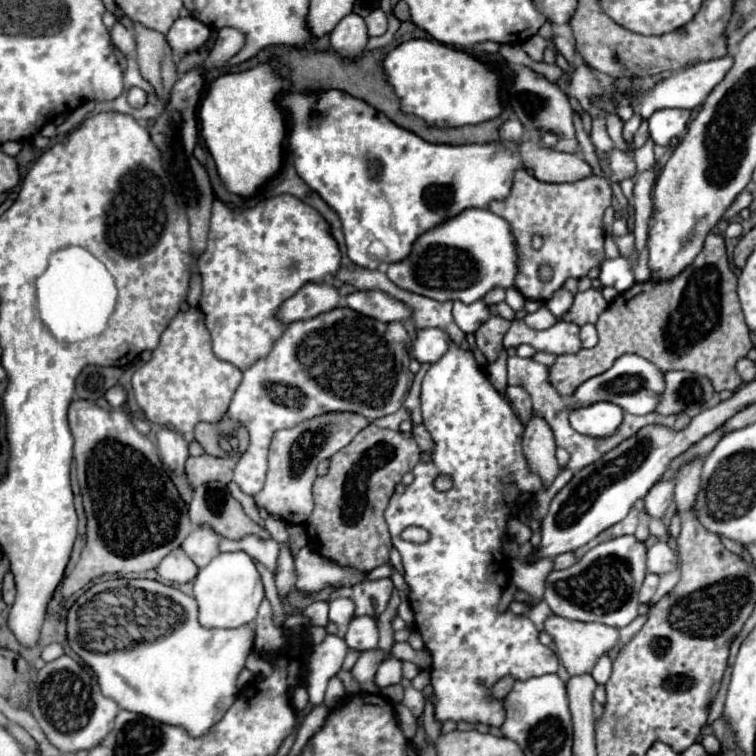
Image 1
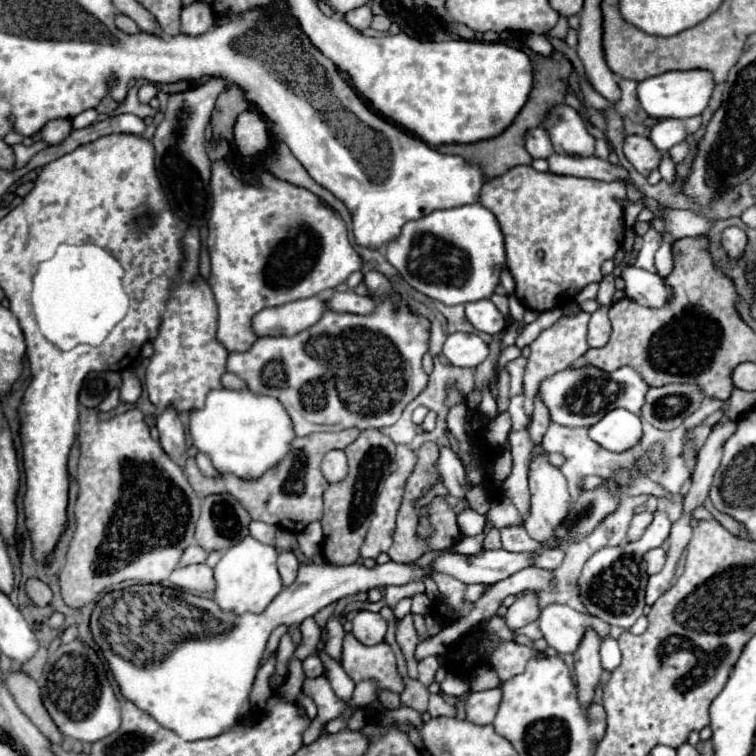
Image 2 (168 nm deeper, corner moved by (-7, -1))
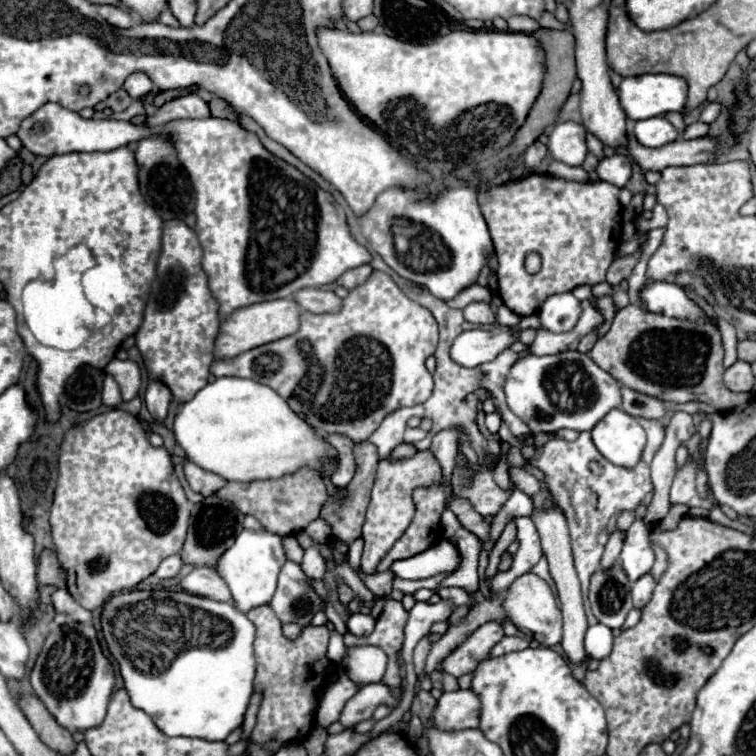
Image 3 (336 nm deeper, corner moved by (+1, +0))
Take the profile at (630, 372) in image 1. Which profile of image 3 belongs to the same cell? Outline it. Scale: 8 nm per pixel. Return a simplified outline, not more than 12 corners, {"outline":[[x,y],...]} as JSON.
{"outline":[[587,354],[519,358],[509,408],[531,434],[591,430],[621,384]]}

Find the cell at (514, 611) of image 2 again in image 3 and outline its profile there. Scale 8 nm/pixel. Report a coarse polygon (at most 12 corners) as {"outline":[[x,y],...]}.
{"outline":[[503,622],[479,626],[441,664],[459,678],[473,672],[505,636]]}

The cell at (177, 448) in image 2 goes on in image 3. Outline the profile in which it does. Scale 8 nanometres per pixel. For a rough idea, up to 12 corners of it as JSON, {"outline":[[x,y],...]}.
{"outline":[[149,382],[147,410],[155,422],[165,422],[171,404],[169,388]]}

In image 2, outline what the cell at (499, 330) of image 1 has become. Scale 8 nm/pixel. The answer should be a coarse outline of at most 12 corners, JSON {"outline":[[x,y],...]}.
{"outline":[[509,373],[499,375],[499,411],[509,407]]}

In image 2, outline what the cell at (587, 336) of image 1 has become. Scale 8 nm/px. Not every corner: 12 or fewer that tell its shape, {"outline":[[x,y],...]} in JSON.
{"outline":[[607,307],[589,321],[589,347],[607,345],[611,321]]}

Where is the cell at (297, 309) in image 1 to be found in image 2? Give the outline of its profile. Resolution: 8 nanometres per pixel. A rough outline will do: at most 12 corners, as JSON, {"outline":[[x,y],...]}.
{"outline":[[297,299],[259,311],[257,337],[291,337],[325,311],[323,299]]}

